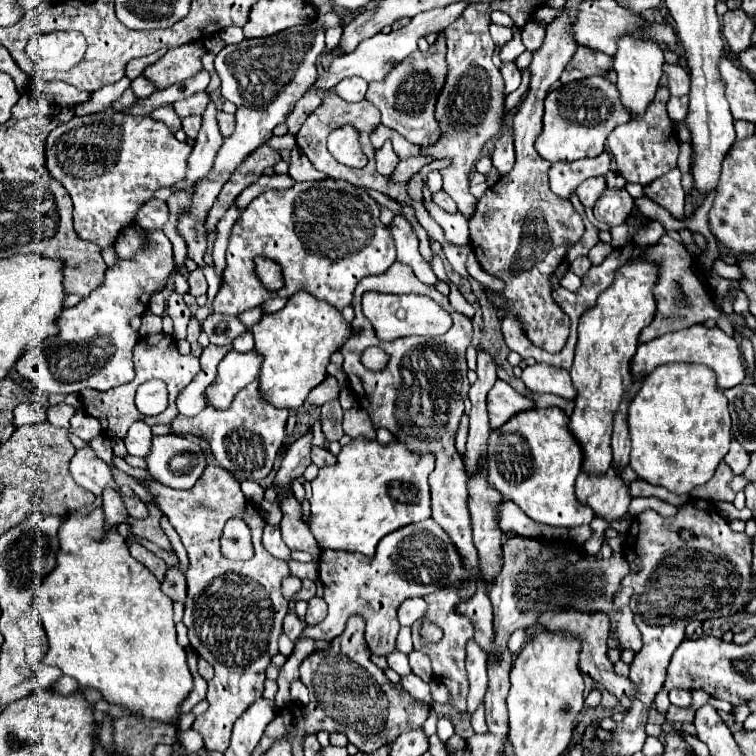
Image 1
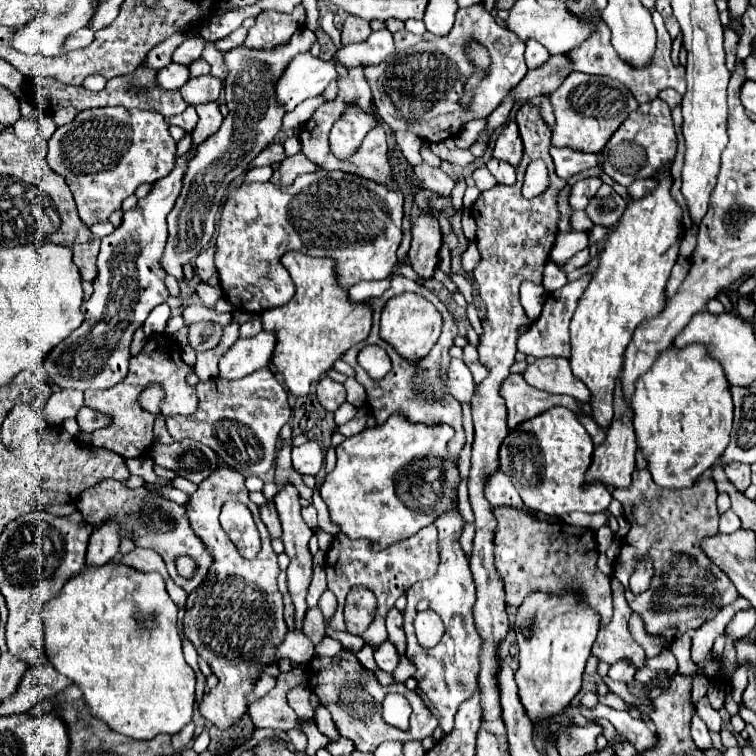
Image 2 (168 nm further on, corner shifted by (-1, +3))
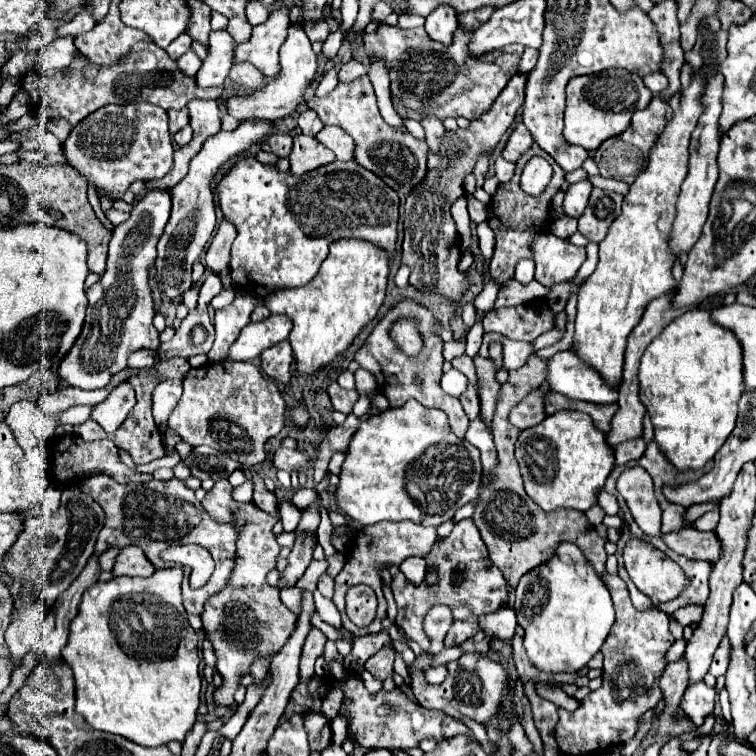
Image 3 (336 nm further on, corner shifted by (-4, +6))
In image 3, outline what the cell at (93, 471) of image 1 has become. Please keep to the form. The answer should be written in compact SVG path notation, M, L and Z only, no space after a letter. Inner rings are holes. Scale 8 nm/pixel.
M91 476L81 484L81 492L91 496L105 512L105 526L99 532L95 554L101 554L111 546L125 548L129 544L135 544L143 548L151 564L155 564L157 568L165 568L165 562L161 560L159 554L171 544L201 544L211 552L215 560L215 572L203 588L199 590L189 588L189 568L184 568L181 585L183 586L183 606L189 614L201 616L205 600L227 584L233 570L233 560L235 560L237 532L229 524L213 522L203 510L203 506L199 504L199 500L195 498L193 490L189 490L183 484L183 480L173 478L167 482L151 480L147 484L117 484L109 476Z

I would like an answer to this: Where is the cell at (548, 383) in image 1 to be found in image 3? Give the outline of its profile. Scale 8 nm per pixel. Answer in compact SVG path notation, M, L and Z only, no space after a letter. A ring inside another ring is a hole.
M571 350L557 352L549 358L547 380L551 390L575 400L609 404L617 400L617 390L611 390L601 376L587 364L583 364Z

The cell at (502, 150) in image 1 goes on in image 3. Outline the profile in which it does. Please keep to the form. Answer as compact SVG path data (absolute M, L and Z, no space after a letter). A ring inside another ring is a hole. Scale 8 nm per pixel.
M521 122L521 124L517 124L517 126L513 128L513 132L511 132L511 136L509 136L509 140L507 140L501 156L503 156L505 160L509 160L509 162L517 162L519 156L521 156L525 150L531 148L531 144L533 144L531 132L527 132L527 128L523 128L523 122Z

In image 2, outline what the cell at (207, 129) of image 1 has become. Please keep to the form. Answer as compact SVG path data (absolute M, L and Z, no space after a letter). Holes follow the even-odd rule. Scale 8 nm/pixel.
M194 151L186 153L184 157L176 159L176 167L174 171L164 177L158 179L150 193L142 199L138 199L136 207L126 211L122 217L120 227L114 229L112 235L102 239L100 245L100 255L98 255L98 275L94 279L94 293L88 301L82 303L82 315L84 315L84 323L78 327L76 333L72 333L68 339L64 339L64 343L60 343L56 349L50 351L50 355L44 361L44 367L50 375L50 379L62 387L62 389L108 389L112 385L116 385L120 379L124 379L124 375L128 373L128 361L130 361L130 341L132 335L138 327L142 327L142 323L146 321L148 313L164 303L168 299L168 289L164 285L164 269L160 267L160 253L164 251L164 243L168 239L168 229L166 229L166 217L172 211L174 203L176 203L176 195L180 193L180 179L184 175L184 167L188 163L188 159L192 159Z

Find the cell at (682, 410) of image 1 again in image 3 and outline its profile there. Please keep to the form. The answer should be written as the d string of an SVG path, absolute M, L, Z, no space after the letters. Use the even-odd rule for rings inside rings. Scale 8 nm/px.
M697 308L675 318L645 350L639 366L639 398L651 416L655 442L679 470L701 470L735 428L737 402L743 386L741 344L733 332L711 324L709 310Z

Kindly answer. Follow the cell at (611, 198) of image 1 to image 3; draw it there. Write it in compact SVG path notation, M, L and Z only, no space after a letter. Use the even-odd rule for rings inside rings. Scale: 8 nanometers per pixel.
M593 188L589 204L579 218L579 232L591 242L601 242L607 236L609 226L619 216L623 196L611 190Z

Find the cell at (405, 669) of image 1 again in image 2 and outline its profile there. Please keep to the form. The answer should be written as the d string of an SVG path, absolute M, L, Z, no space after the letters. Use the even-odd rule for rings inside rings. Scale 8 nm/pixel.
M384 641L382 645L378 645L374 649L374 661L376 661L378 669L382 669L382 671L392 673L396 669L396 665L398 665L398 659L400 657L398 657L398 653L396 653L396 649L394 649L394 645L390 641Z

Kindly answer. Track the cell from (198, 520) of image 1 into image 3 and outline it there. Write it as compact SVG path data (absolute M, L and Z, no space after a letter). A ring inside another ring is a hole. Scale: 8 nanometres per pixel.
M227 478L215 482L215 486L205 494L203 508L213 520L219 520L219 524L227 524L227 520L235 520L235 524L239 524L237 558L231 580L227 582L227 588L221 588L215 596L211 596L211 600L207 600L201 616L205 638L215 648L215 668L223 676L223 684L215 688L213 700L217 706L235 708L237 702L233 694L239 688L241 676L249 672L255 656L277 652L287 642L291 630L295 628L297 614L287 610L279 600L279 590L267 584L267 572L277 566L279 556L279 544L275 540L275 534L271 532L277 520L257 508L253 502L233 500L233 486Z

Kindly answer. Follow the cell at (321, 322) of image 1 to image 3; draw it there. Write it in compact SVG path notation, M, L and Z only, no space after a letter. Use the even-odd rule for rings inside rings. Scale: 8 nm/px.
M337 240L331 244L315 280L301 288L275 292L265 300L271 314L285 314L293 320L289 342L293 346L297 374L311 376L345 352L359 332L377 316L385 298L389 258L365 240Z

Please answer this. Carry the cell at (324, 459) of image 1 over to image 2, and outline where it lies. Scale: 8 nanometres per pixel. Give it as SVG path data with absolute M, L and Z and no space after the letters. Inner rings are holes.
M308 441L300 447L292 447L292 467L300 475L316 475L322 469L324 455L316 441Z

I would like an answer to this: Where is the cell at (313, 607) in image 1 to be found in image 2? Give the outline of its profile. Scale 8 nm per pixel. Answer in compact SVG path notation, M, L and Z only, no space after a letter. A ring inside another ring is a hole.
M310 609L306 619L304 619L304 635L314 643L318 645L324 637L326 637L326 627L324 627L324 617L320 613L320 609Z

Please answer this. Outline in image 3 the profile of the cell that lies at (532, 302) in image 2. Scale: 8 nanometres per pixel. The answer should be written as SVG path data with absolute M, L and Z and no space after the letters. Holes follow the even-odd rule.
M521 260L515 268L515 278L521 282L521 284L529 284L533 280L533 270L535 270L535 264L533 260Z

